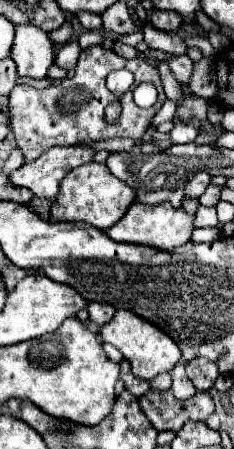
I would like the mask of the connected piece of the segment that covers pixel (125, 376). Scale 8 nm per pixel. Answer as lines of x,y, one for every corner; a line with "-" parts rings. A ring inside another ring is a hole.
123,360
123,362
121,362
121,374
119,374
119,378
123,380
125,388
127,388
133,396
137,396
137,398
151,390
151,384
149,384
147,380
139,380
139,378
135,378
135,376
131,374
127,360

